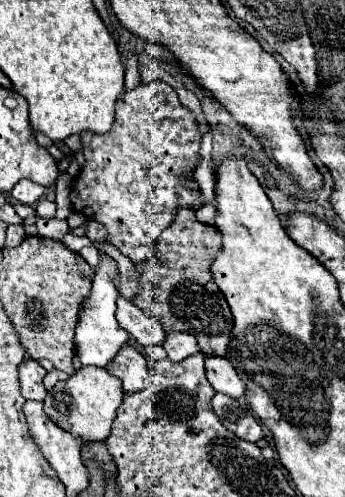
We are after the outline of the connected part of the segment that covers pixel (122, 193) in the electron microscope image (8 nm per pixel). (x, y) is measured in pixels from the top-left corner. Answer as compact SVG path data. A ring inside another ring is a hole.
M156 79L150 83L140 83L134 91L122 93L116 101L114 127L104 135L82 133L82 145L84 145L82 153L86 157L86 163L80 175L76 177L70 193L74 211L102 223L108 229L108 241L114 247L118 247L126 257L130 257L134 263L150 259L162 229L172 223L174 213L180 207L190 209L202 207L200 193L192 193L190 189L182 187L178 177L182 173L190 175L194 171L200 139L202 135L198 131L194 115L186 107L182 107L176 89L170 87L168 83Z

